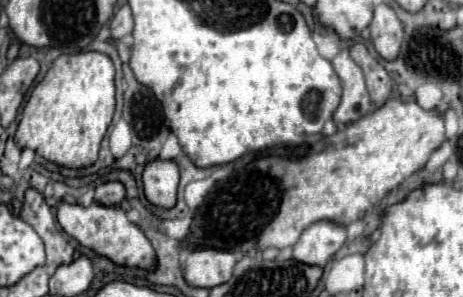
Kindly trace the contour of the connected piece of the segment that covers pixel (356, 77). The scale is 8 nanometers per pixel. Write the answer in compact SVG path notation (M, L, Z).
M340 50L338 56L332 60L332 66L334 66L336 74L340 76L340 82L344 88L342 102L340 102L338 110L334 112L334 122L348 124L372 110L372 102L370 102L366 82L364 82L364 72L350 58L348 50Z

